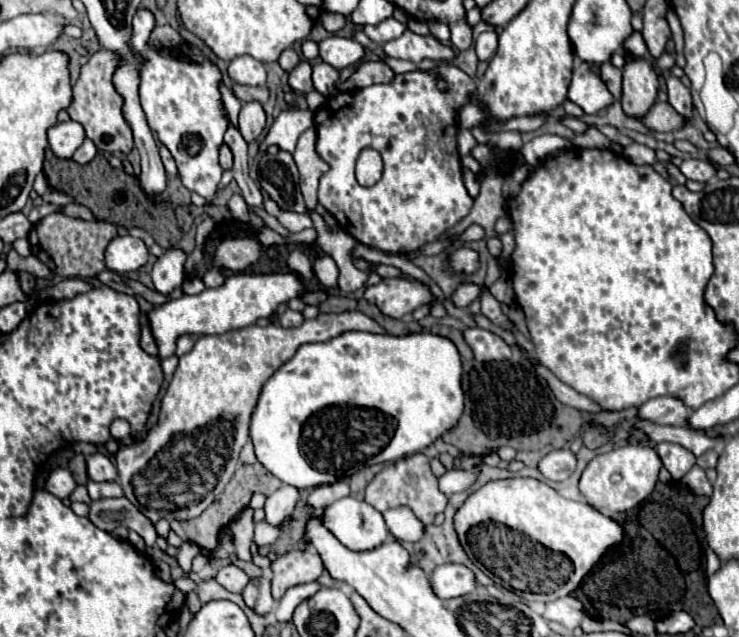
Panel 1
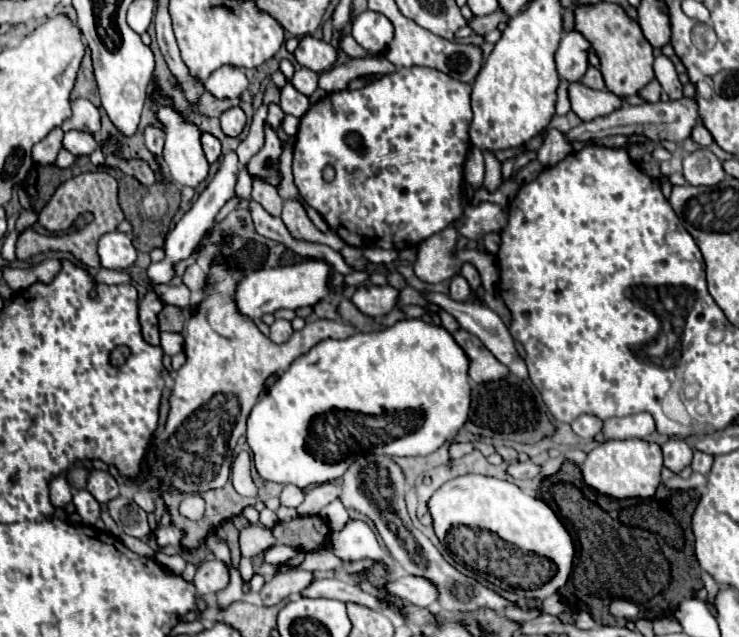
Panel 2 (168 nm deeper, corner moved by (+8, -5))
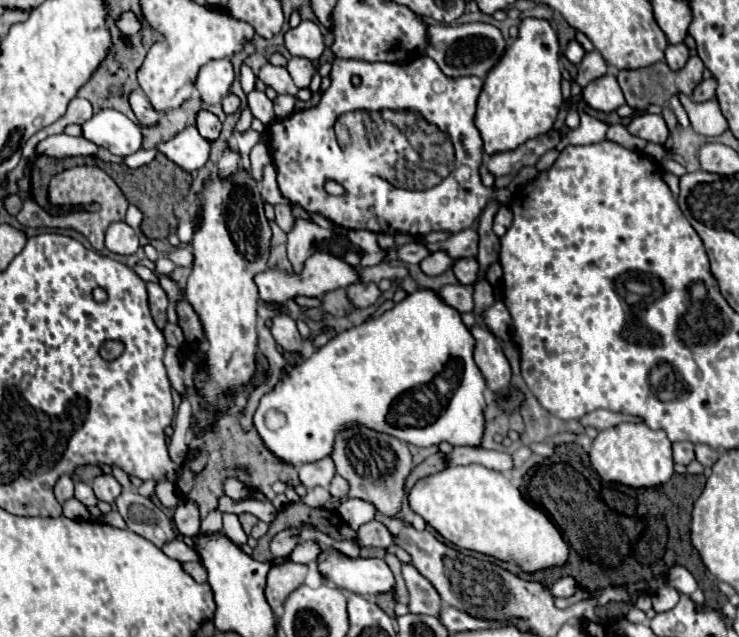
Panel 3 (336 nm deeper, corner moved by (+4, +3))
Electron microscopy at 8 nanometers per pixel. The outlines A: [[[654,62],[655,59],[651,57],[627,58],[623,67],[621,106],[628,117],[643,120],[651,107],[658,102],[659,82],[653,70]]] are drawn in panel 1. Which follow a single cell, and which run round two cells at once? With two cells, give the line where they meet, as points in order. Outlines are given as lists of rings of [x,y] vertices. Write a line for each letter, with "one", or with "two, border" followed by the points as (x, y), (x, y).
A: one

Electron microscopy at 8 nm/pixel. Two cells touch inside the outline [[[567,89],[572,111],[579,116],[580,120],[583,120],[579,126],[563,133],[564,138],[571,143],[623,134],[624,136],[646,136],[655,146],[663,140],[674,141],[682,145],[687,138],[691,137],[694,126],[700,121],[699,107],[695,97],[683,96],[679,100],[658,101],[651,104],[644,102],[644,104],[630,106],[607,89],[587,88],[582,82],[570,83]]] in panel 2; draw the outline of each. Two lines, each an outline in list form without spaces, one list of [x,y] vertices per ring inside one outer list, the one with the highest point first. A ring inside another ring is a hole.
[[[582,82],[570,83],[567,89],[572,111],[583,121],[608,116],[624,103],[623,99],[607,89],[587,88]]]
[[[679,98],[679,100],[668,100],[667,102],[658,101],[655,103],[639,104],[630,106],[624,102],[618,109],[608,114],[608,116],[595,118],[594,120],[582,121],[579,126],[575,126],[563,133],[568,142],[583,142],[590,139],[601,139],[612,135],[623,134],[624,136],[642,135],[649,138],[653,145],[657,146],[663,140],[674,141],[684,144],[687,138],[691,137],[691,132],[700,121],[699,107],[694,98]]]

